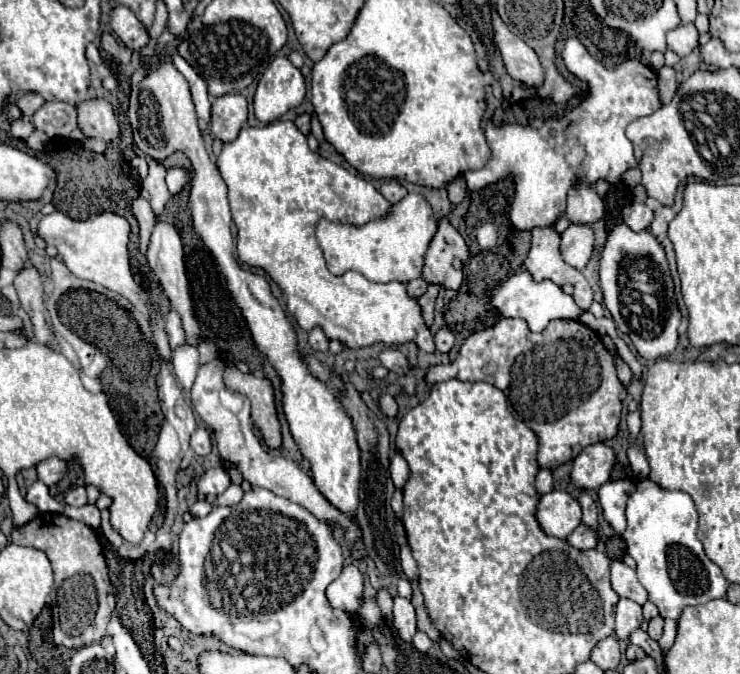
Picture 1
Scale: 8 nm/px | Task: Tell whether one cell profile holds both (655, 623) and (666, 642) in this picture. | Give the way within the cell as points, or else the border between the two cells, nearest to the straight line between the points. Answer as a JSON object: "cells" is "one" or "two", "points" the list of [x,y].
{"cells":"two","points":[[658,641],[663,634],[665,618]]}

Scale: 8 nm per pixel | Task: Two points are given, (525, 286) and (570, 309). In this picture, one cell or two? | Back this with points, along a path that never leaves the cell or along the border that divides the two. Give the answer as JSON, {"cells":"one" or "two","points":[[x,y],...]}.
{"cells":"one","points":[[547,301]]}

